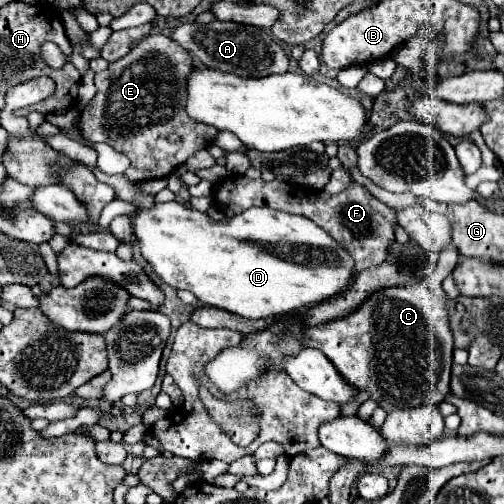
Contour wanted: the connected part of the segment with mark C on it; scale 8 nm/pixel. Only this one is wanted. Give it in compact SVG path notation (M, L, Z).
M445 249L439 255L437 271L425 281L377 291L353 315L307 329L301 343L323 351L343 379L359 393L367 391L387 413L397 407L439 405L449 391L453 365L453 335L449 331L447 297L441 281L455 269L457 261L457 249Z

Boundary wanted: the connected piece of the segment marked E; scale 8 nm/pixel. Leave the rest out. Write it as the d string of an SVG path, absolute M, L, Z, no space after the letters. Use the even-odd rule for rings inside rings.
M149 35L137 41L137 45L123 59L109 63L107 71L95 75L97 95L81 113L81 131L89 143L107 143L115 151L131 159L131 165L125 171L125 177L129 181L137 183L137 181L167 177L179 165L183 165L187 157L191 157L199 149L209 147L211 141L217 137L215 127L207 127L205 123L195 123L187 115L187 111L183 111L183 103L187 103L187 75L191 75L191 67L195 67L195 61L171 37Z

